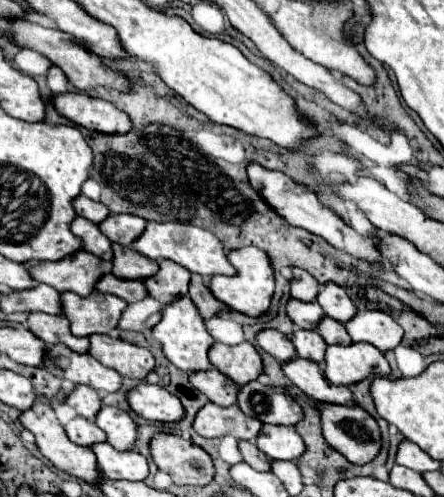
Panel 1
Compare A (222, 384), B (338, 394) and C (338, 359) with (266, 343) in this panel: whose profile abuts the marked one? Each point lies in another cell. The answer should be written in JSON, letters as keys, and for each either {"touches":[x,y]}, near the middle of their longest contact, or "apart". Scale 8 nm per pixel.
{"A":"apart","B":{"touches":[288,359]},"C":"apart"}

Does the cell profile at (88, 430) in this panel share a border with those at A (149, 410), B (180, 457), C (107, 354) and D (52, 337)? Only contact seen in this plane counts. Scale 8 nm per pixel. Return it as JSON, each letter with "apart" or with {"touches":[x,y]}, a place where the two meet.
{"A":"apart","B":"apart","C":"apart","D":"apart"}

